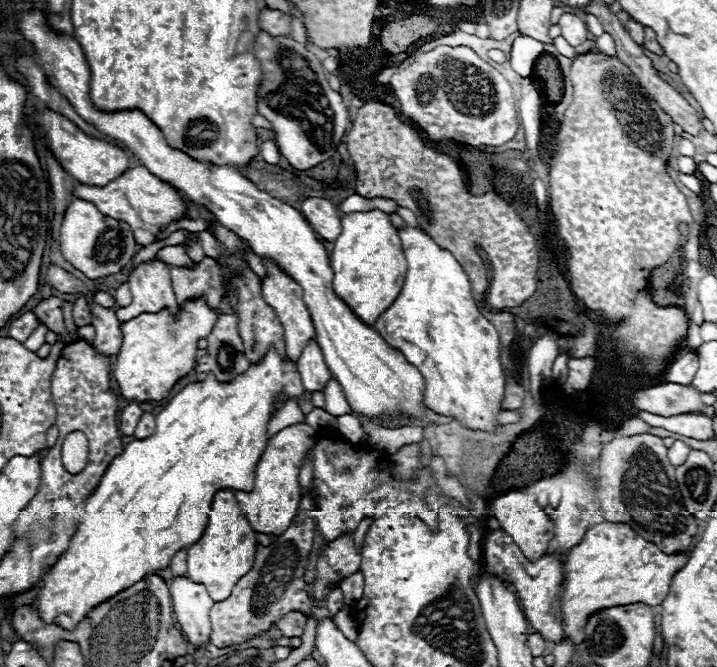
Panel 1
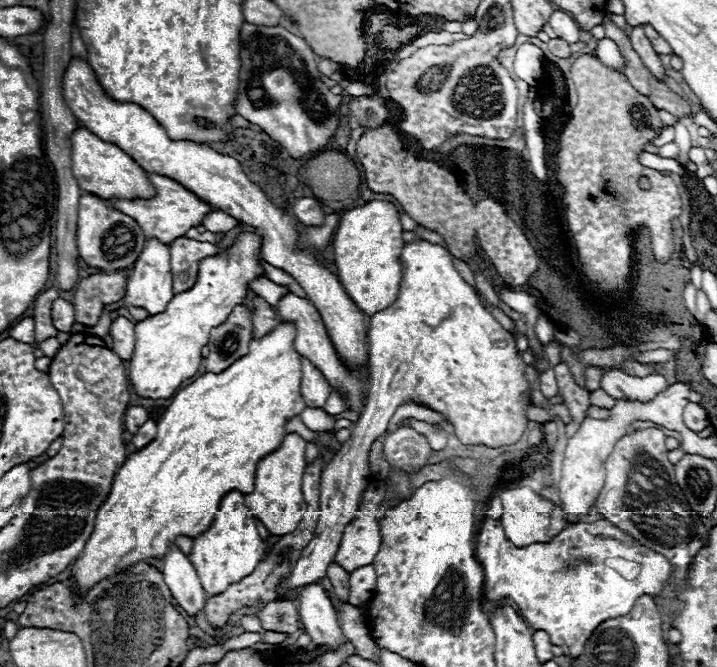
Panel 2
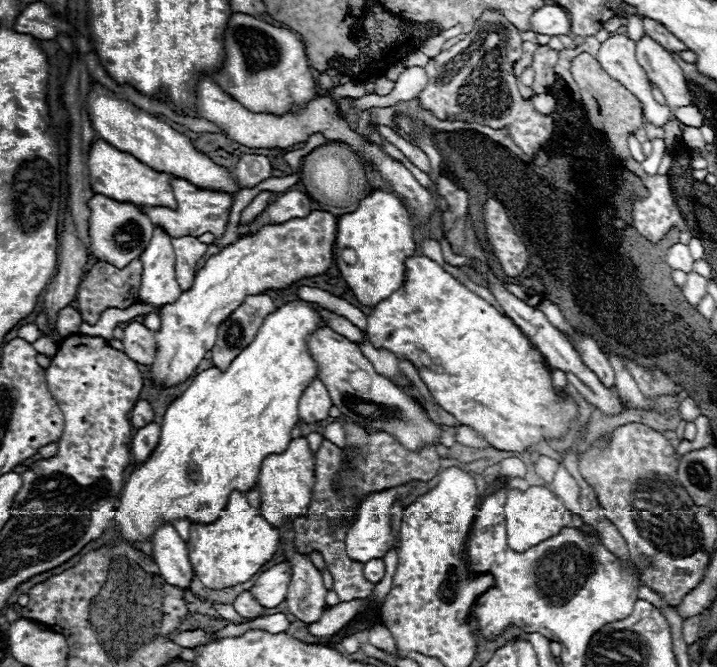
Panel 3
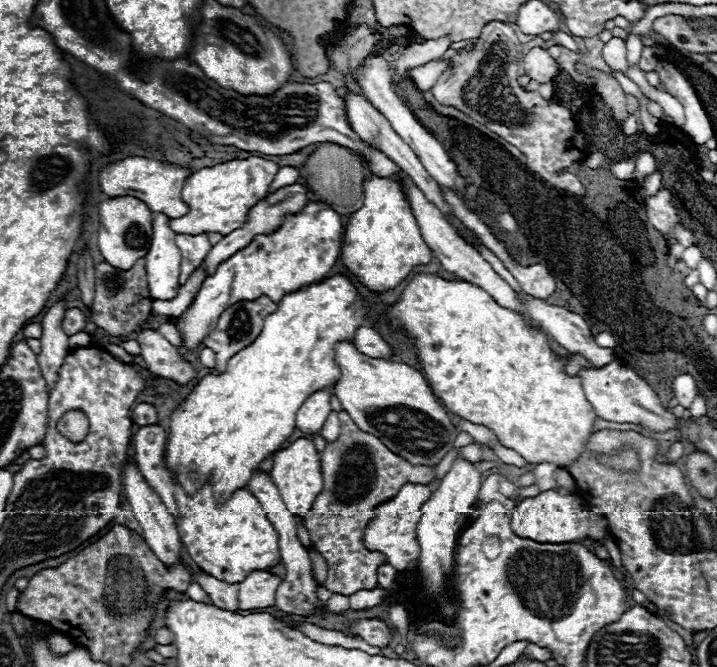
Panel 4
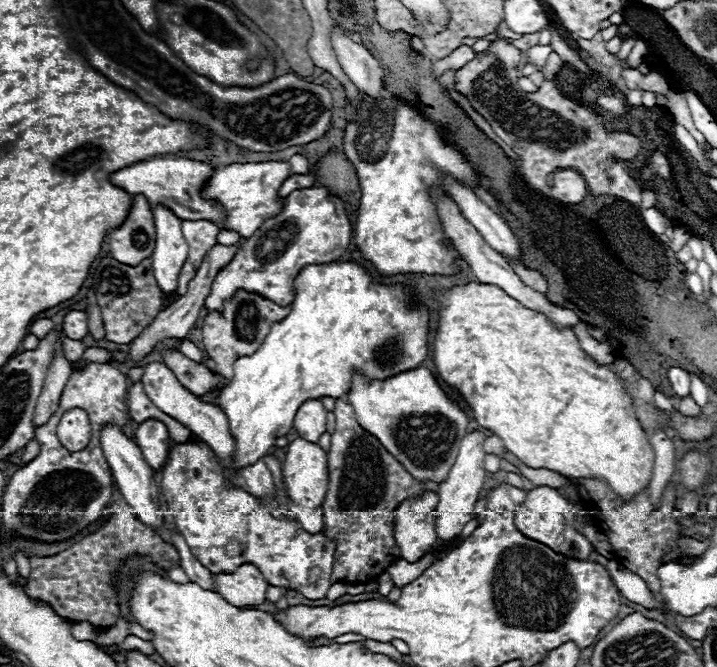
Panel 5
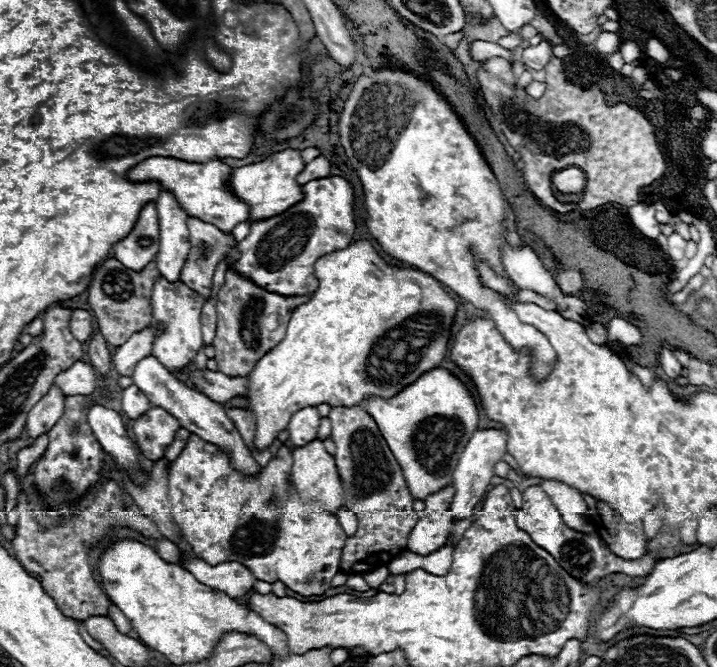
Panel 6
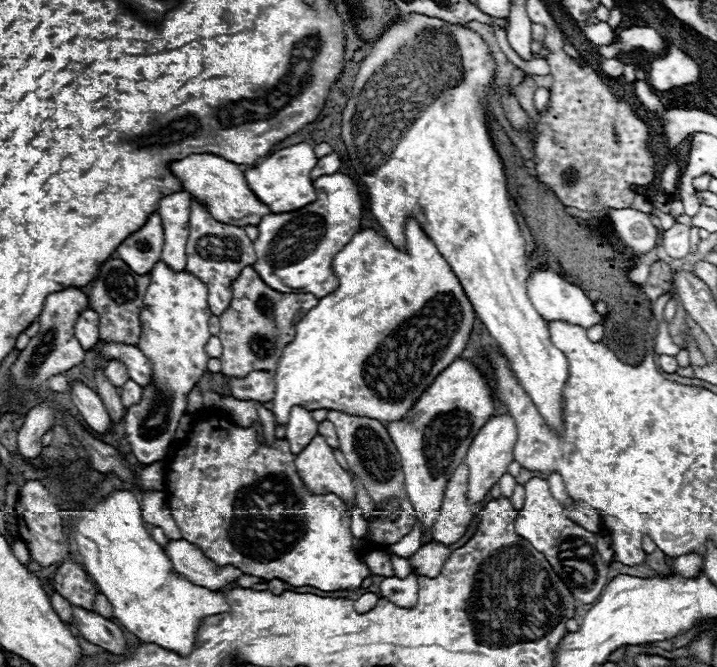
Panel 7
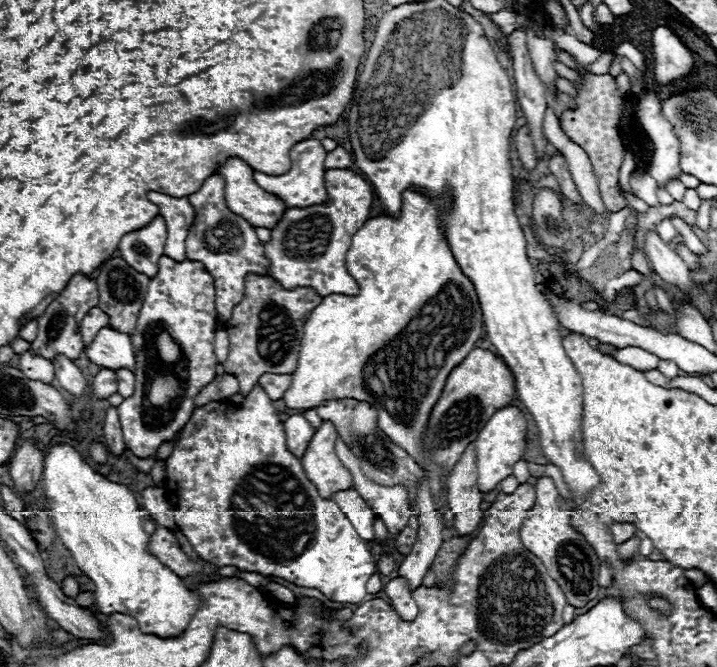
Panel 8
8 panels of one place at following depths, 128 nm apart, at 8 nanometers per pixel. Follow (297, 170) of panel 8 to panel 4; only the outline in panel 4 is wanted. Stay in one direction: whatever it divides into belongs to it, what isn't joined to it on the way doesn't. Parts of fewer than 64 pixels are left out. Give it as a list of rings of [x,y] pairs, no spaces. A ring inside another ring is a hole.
[[[250,156],[246,160],[230,160],[212,168],[192,172],[182,188],[182,198],[188,204],[188,214],[182,218],[170,218],[168,220],[170,228],[176,234],[202,234],[202,232],[218,232],[222,236],[230,234],[230,230],[242,226],[250,206],[254,206],[266,196],[278,168],[280,166],[272,160]]]

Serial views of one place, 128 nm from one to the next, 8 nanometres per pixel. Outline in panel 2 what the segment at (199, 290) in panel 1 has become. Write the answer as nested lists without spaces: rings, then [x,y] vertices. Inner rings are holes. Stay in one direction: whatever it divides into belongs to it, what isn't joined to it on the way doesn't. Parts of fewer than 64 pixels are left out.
[[[176,238],[170,246],[170,268],[174,278],[174,292],[190,290],[198,280],[200,262],[206,256],[218,252],[218,246],[210,242],[198,242],[190,238]],[[264,276],[252,280],[252,282],[250,282],[250,290],[254,290],[258,296],[266,298],[266,302],[270,302],[272,306],[278,302],[278,298],[280,298],[284,292],[288,292],[288,288],[278,286],[278,284],[270,282],[270,280],[264,278]]]

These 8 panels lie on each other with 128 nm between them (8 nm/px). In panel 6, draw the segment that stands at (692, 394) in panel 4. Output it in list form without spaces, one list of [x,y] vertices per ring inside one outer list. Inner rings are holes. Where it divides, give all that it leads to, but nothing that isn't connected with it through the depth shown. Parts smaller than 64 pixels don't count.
[[[662,350],[662,354],[660,354],[660,364],[662,364],[662,370],[664,370],[664,374],[666,376],[670,376],[670,378],[680,378],[682,376],[682,366],[680,366],[680,362],[674,358],[674,354],[670,352],[670,350]]]

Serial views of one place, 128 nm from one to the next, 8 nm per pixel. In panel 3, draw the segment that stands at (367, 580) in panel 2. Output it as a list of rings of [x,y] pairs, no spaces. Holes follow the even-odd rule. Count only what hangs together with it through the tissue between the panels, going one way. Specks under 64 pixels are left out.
[[[374,558],[374,560],[370,560],[370,562],[366,562],[366,564],[364,564],[364,578],[366,578],[368,582],[376,584],[376,582],[380,582],[380,580],[382,580],[384,570],[386,570],[384,562],[382,562],[380,558]]]

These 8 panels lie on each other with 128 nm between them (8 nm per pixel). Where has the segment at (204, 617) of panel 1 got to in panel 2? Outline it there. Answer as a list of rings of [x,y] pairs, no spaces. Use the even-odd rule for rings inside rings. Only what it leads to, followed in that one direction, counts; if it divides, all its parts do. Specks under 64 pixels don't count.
[[[172,546],[170,552],[164,556],[164,580],[172,592],[174,602],[190,616],[196,618],[202,608],[206,606],[206,590],[190,564],[190,560],[178,550],[178,546]]]

